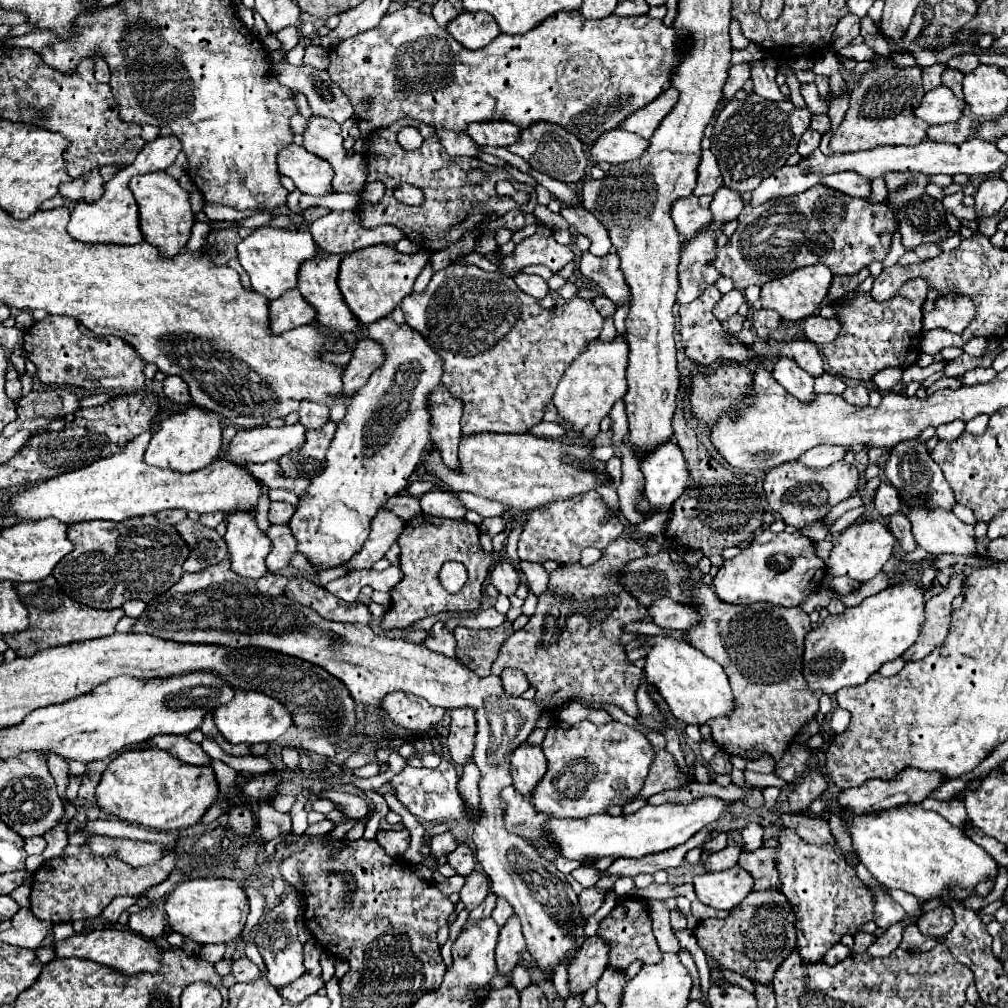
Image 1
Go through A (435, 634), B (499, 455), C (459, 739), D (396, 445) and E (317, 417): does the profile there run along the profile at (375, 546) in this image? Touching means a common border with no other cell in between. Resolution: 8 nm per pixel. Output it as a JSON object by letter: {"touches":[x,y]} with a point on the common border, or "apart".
{"A":"apart","B":"apart","C":"apart","D":{"touches":[366,539]},"E":"apart"}

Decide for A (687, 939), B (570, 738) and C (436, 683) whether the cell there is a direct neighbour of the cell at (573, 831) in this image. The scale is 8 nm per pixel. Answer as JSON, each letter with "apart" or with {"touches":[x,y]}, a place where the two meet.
{"A":"apart","B":{"touches":[560,818]},"C":{"touches":[503,817]}}

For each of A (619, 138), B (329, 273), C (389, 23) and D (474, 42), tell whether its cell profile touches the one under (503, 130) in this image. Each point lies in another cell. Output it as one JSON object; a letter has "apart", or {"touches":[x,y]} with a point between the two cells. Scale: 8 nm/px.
{"A":"apart","B":"apart","C":{"touches":[495,119]},"D":"apart"}

